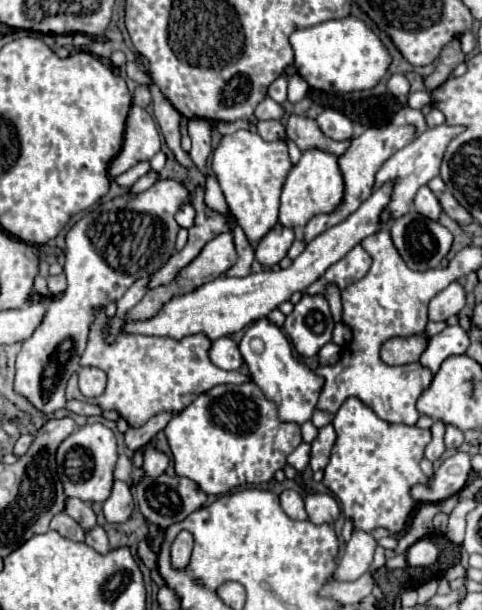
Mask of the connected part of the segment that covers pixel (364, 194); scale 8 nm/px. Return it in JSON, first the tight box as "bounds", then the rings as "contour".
{"bounds":[303,125,415,243],"contour":[[[385,125],[385,127],[369,127],[365,129],[359,137],[353,139],[351,147],[339,157],[339,167],[341,167],[341,173],[343,173],[343,181],[345,181],[345,199],[343,199],[343,205],[335,211],[335,213],[329,213],[329,215],[319,215],[319,217],[313,217],[305,227],[303,227],[303,233],[305,233],[305,243],[309,243],[311,239],[315,239],[317,235],[321,235],[325,229],[337,225],[339,221],[343,221],[347,215],[351,215],[371,193],[373,193],[373,185],[375,185],[375,173],[381,169],[383,161],[387,161],[387,157],[391,157],[391,153],[395,149],[401,149],[403,145],[411,143],[415,139],[415,127],[413,125]]]}

